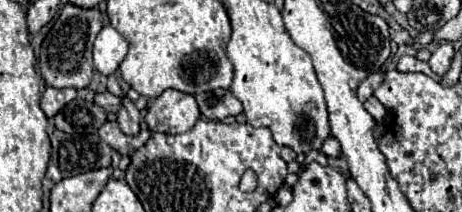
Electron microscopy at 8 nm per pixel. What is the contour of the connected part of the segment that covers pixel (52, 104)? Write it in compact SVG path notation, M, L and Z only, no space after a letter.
M46 87L40 107L46 113L46 117L54 117L64 105L68 105L76 97L76 89L54 89Z

